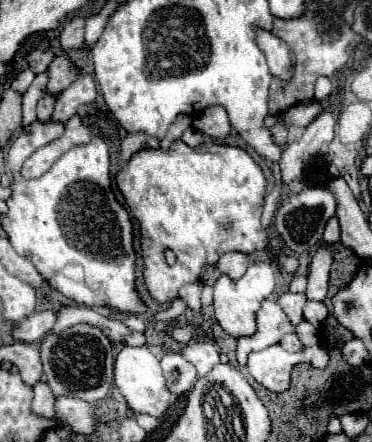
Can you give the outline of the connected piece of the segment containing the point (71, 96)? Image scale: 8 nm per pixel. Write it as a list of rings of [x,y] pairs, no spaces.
[[[82,71],[80,77],[62,91],[60,99],[56,101],[52,121],[66,123],[70,117],[74,117],[74,113],[80,105],[92,103],[94,99],[96,99],[96,81],[86,71]]]

